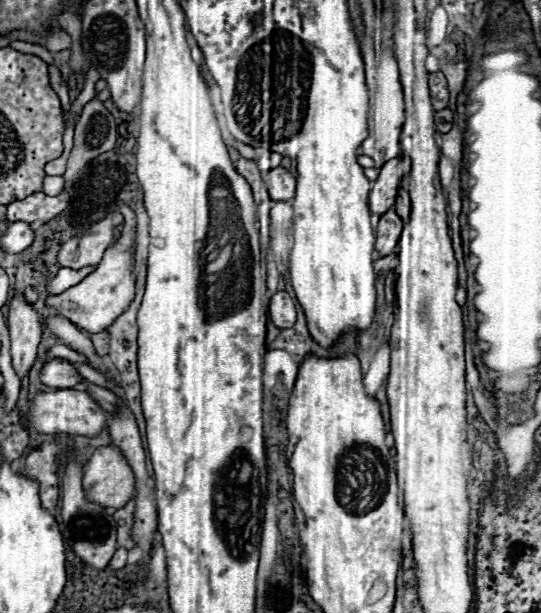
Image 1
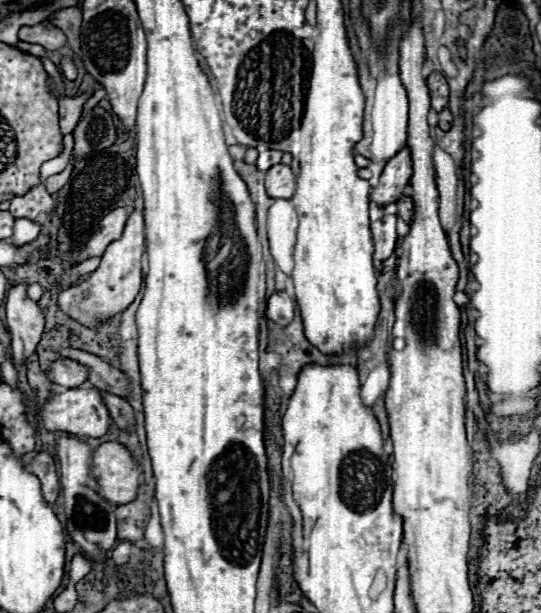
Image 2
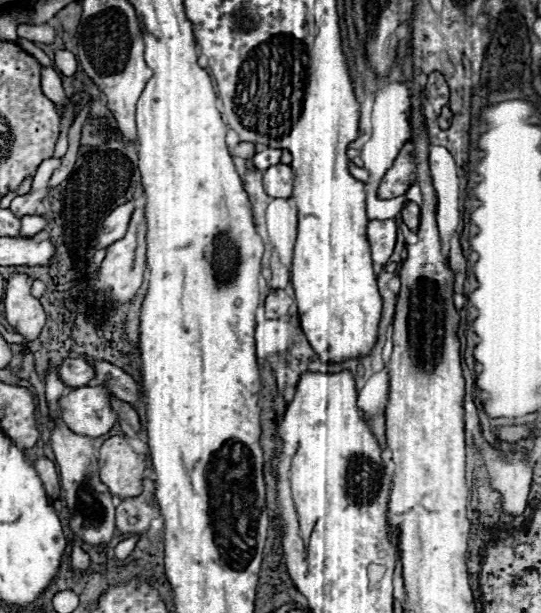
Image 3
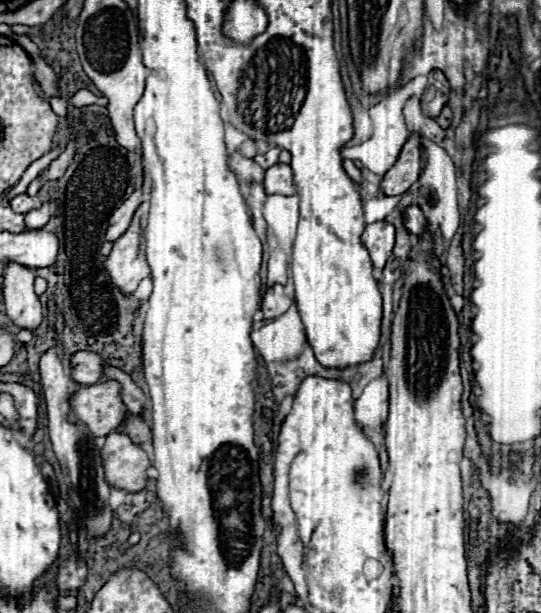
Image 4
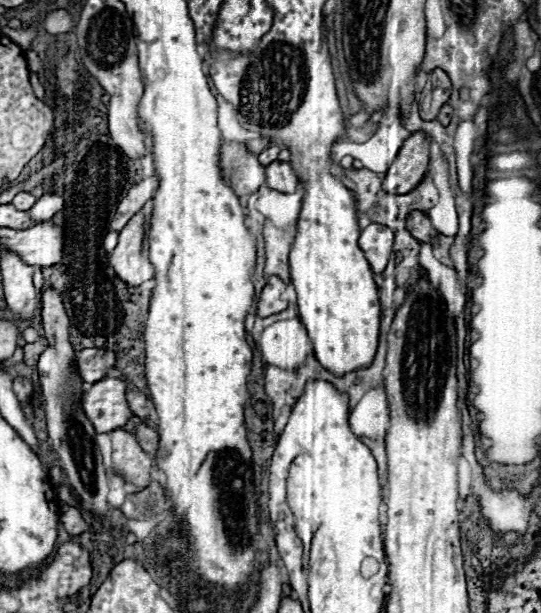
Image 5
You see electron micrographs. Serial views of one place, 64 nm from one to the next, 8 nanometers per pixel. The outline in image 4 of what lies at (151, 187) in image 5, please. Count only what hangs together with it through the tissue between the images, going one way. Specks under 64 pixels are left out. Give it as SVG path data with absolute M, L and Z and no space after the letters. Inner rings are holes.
M136 190L128 200L124 200L124 204L120 208L116 208L112 212L112 216L108 218L108 230L106 230L106 236L104 236L106 242L118 240L128 230L132 216L134 216L134 212L136 212L136 208L140 206L142 200L144 200L144 190Z

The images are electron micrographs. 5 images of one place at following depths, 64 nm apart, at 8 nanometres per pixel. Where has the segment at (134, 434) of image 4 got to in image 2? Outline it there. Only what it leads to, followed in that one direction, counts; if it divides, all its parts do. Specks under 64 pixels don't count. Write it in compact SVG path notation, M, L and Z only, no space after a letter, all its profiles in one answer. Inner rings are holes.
M100 392L102 394L102 400L106 404L106 408L110 410L110 418L114 420L114 424L118 428L124 428L124 430L134 430L136 428L136 422L134 422L134 410L132 406L120 398L120 396L114 396L110 392Z

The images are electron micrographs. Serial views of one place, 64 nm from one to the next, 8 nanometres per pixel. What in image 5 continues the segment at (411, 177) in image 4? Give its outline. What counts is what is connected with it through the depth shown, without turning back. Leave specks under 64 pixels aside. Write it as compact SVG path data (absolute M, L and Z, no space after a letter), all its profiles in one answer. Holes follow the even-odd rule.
M414 132L400 148L396 160L386 172L382 188L388 194L408 194L426 174L430 160L428 138L424 132Z

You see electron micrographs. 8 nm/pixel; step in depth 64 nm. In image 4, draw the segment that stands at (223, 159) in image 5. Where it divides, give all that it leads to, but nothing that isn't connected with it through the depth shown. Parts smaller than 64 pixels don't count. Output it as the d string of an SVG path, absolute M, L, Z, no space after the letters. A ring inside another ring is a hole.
M240 152L230 154L230 168L236 174L238 182L242 182L242 184L262 182L262 178L264 178L264 170L254 160L240 156Z

